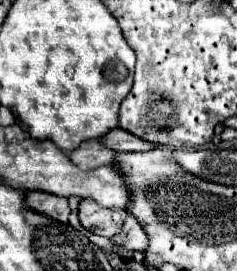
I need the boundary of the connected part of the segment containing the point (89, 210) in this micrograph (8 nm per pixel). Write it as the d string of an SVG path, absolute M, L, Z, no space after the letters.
M82 199L78 211L80 225L102 237L114 237L122 229L122 221L126 219L126 215L128 213L124 209L106 209L92 199Z

